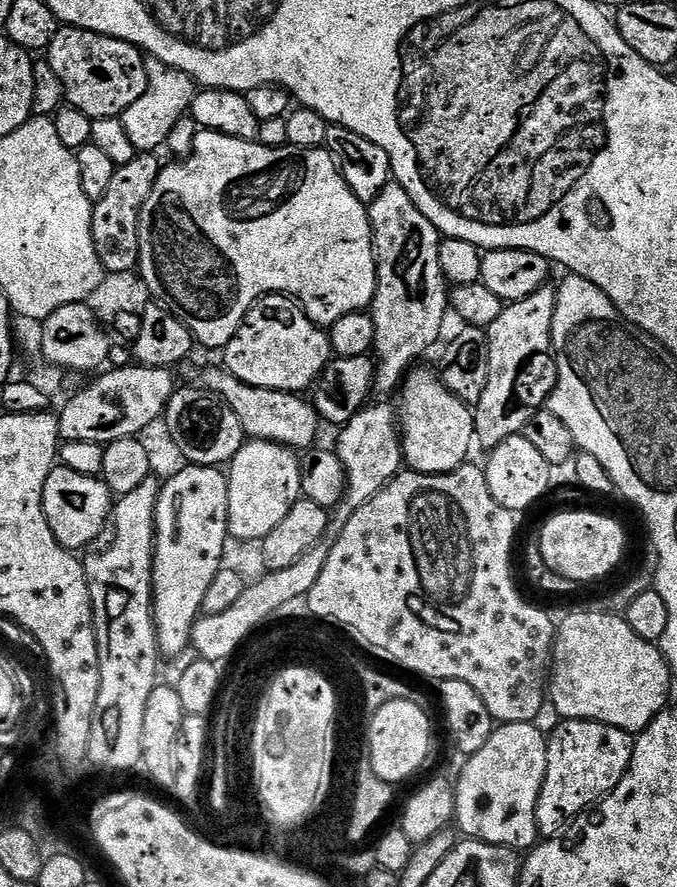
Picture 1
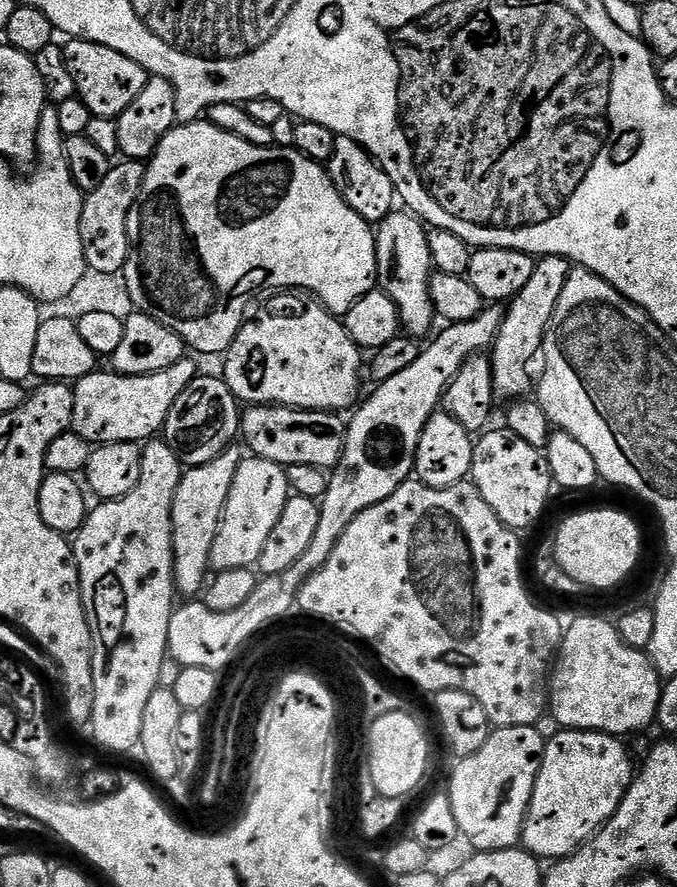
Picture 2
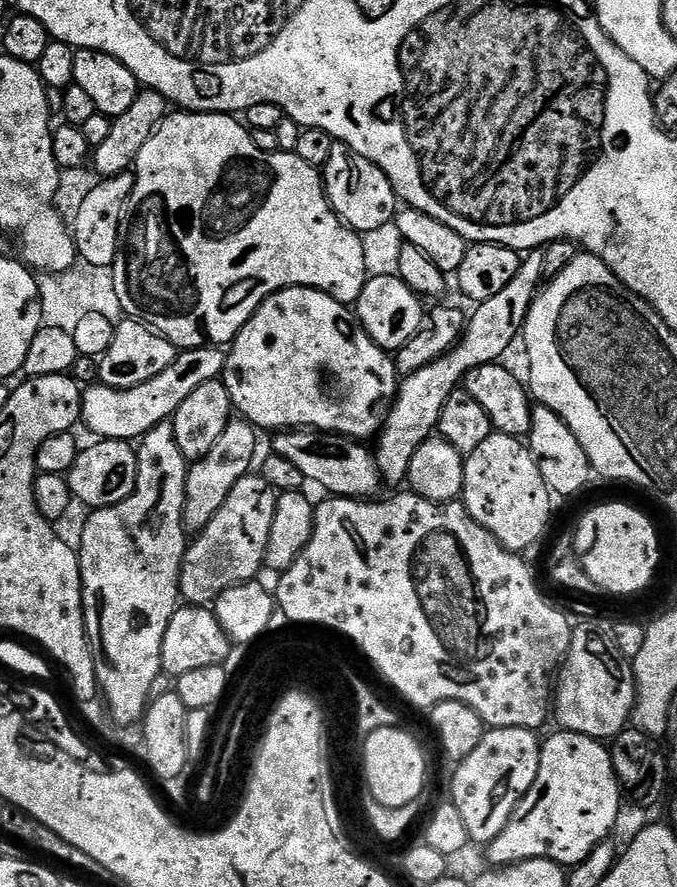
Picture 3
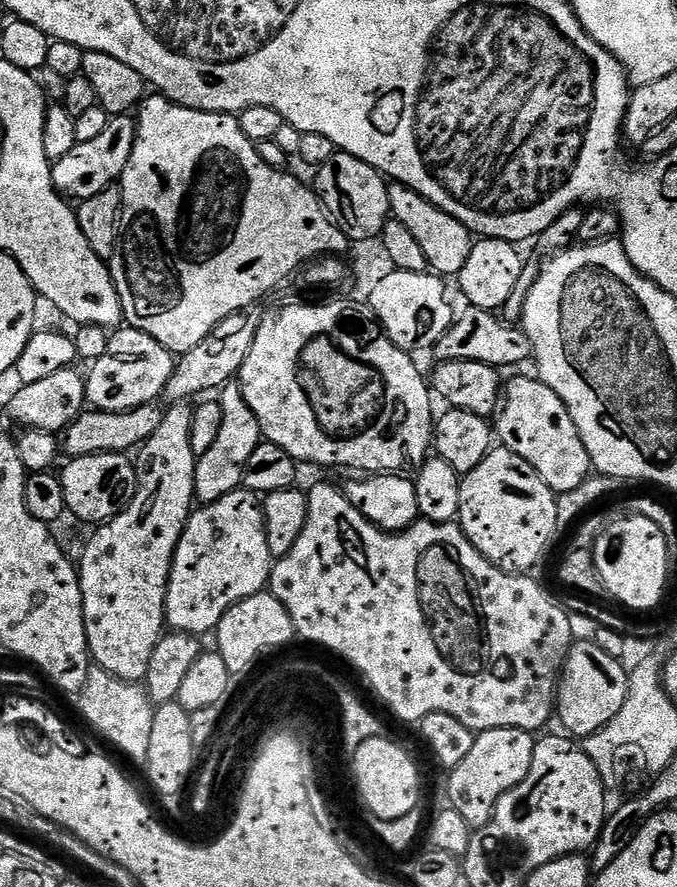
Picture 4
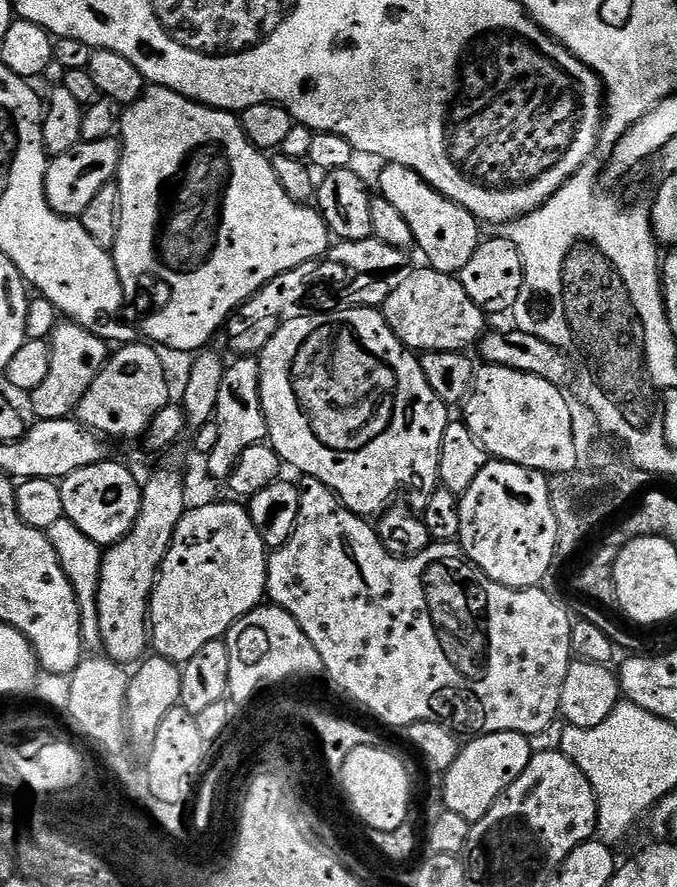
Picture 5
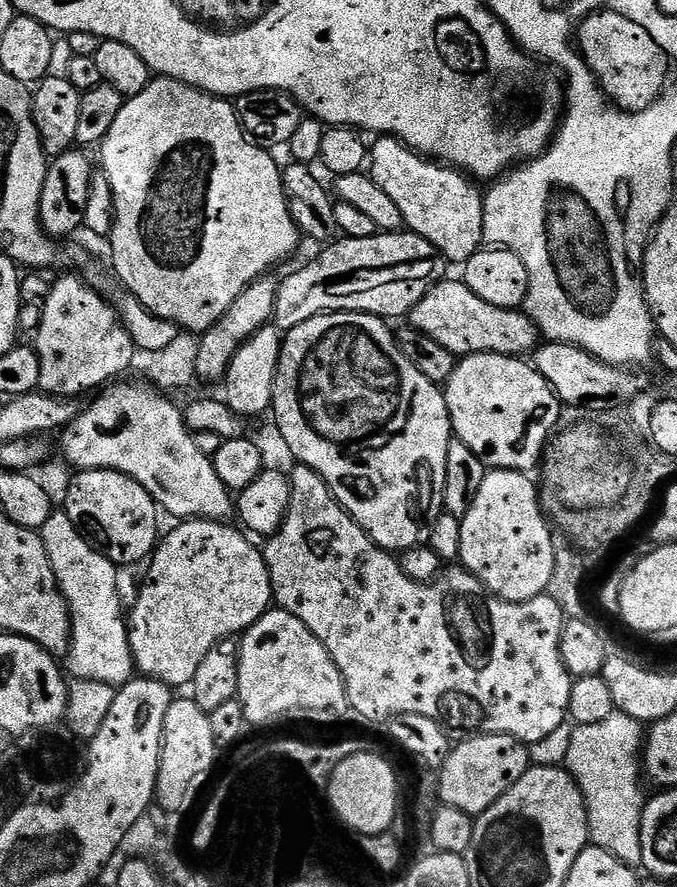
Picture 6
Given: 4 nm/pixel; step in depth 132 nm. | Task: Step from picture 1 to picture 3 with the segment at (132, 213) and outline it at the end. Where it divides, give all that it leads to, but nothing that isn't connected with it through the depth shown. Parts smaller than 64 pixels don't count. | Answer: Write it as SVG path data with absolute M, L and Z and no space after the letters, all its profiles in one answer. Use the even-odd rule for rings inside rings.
M131 171L117 176L101 179L80 200L76 208L76 217L70 220L72 240L76 244L79 259L90 266L112 268L116 255L122 252L122 232L120 223L124 220L124 208L129 207L132 191L136 185L136 177Z

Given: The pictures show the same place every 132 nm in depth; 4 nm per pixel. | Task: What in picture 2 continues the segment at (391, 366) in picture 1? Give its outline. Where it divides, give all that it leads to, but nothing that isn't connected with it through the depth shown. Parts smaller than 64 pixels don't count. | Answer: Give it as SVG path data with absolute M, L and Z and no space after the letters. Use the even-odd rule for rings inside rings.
M393 210L380 221L375 233L376 279L379 291L385 292L394 302L400 315L401 329L407 335L413 338L424 335L427 337L433 331L432 320L435 321L437 315L430 298L430 278L434 269L425 225L407 211Z

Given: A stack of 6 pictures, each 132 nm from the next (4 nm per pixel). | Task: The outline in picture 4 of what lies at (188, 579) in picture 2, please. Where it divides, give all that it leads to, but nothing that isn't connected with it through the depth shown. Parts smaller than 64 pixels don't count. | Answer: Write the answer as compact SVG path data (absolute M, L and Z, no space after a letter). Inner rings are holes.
M239 383L225 384L219 389L218 402L222 406L222 430L218 430L218 442L214 442L214 446L210 446L210 450L206 450L206 454L202 454L197 459L194 474L195 499L201 505L218 502L218 498L237 491L243 485L246 462L250 462L250 454L254 454L256 447L262 443L258 418L254 418L254 410L250 410L250 406L246 404L246 398Z

